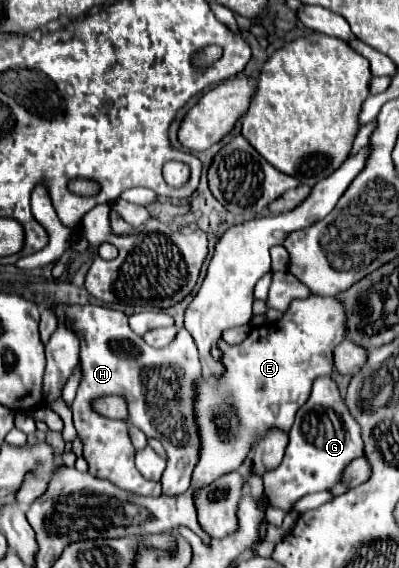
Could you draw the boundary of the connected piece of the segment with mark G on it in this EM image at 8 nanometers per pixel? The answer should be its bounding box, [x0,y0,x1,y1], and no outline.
[263,377,363,511]

